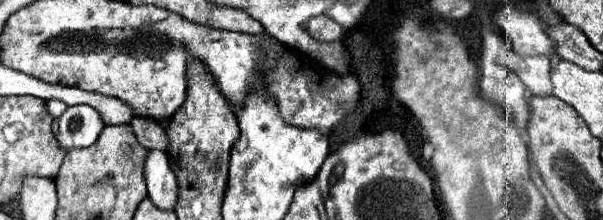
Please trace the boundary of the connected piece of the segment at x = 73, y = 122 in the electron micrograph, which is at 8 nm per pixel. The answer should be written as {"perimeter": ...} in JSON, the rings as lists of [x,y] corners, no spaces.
{"perimeter":[[[89,105],[67,107],[67,111],[57,119],[57,123],[57,143],[65,153],[93,145],[93,141],[105,127],[99,113]]]}

